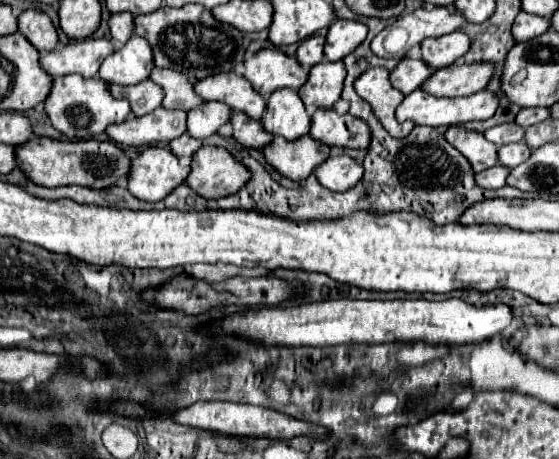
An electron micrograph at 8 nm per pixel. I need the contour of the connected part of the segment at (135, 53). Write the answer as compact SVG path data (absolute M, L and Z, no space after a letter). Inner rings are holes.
M133 35L121 49L101 63L99 77L107 83L133 85L149 77L153 69L153 53L147 39Z

